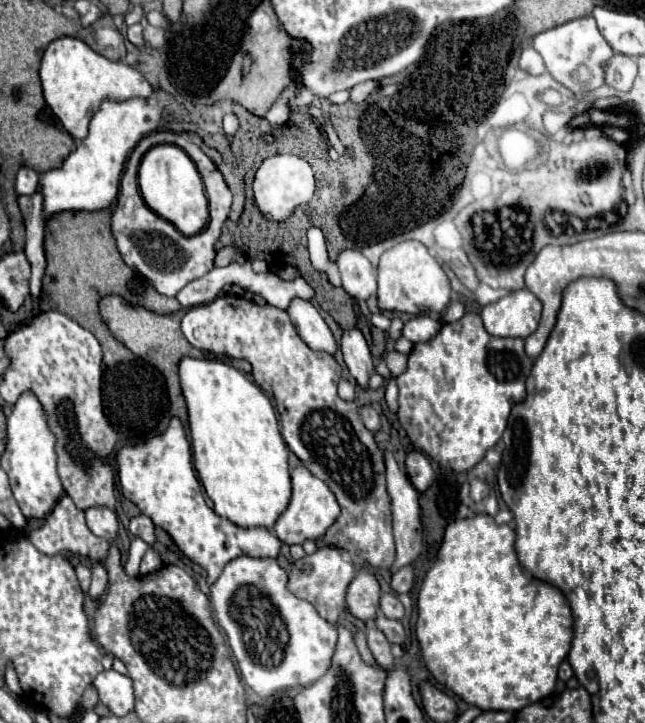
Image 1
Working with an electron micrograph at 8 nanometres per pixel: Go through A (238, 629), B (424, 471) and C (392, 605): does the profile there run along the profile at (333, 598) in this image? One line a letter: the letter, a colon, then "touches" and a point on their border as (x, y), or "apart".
A: touches (310, 604)
B: apart
C: apart

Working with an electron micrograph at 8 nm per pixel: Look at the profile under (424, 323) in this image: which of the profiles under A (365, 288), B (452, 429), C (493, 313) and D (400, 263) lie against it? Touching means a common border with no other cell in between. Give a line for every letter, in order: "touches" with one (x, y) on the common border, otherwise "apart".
A: apart
B: touches (431, 337)
C: apart
D: touches (421, 314)

